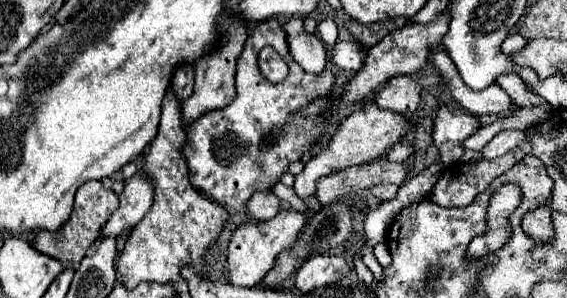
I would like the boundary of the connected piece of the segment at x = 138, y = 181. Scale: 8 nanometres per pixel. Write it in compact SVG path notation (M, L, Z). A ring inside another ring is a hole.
M137 171L131 179L125 181L125 189L119 199L119 209L101 227L101 239L107 235L117 237L123 231L129 231L145 217L153 203L153 185L141 175L141 171Z

